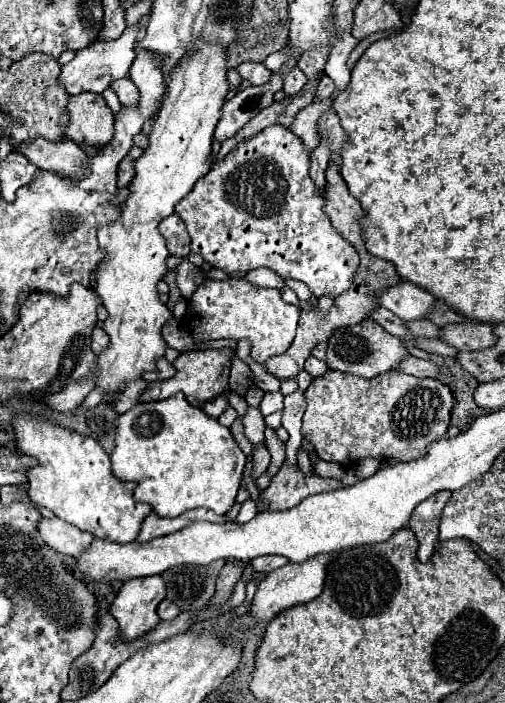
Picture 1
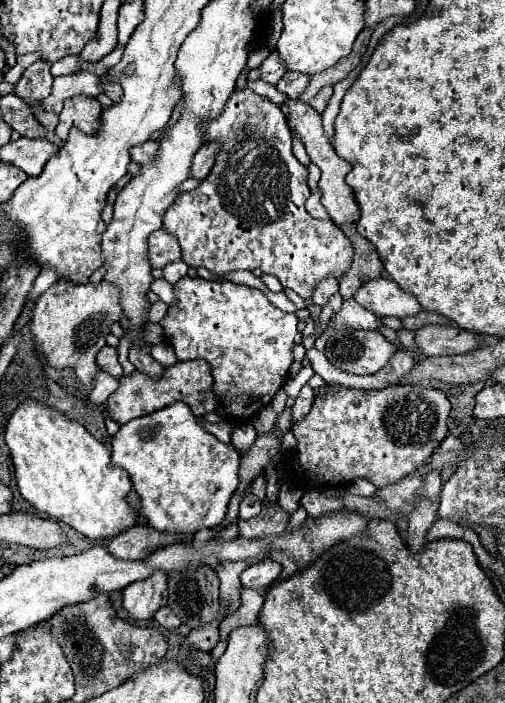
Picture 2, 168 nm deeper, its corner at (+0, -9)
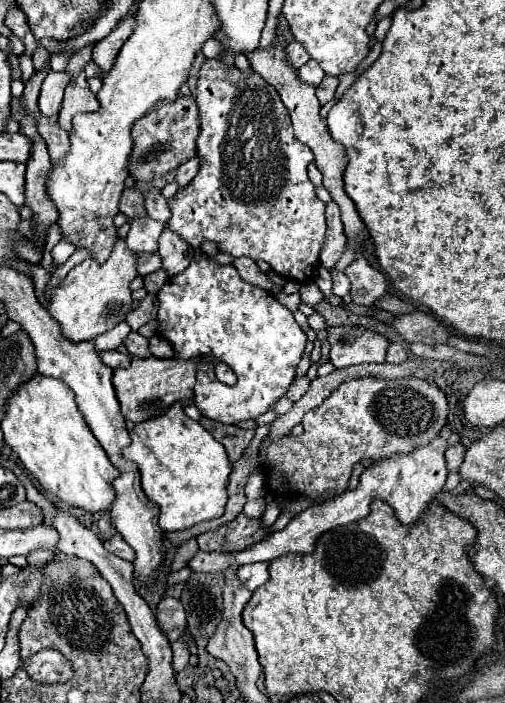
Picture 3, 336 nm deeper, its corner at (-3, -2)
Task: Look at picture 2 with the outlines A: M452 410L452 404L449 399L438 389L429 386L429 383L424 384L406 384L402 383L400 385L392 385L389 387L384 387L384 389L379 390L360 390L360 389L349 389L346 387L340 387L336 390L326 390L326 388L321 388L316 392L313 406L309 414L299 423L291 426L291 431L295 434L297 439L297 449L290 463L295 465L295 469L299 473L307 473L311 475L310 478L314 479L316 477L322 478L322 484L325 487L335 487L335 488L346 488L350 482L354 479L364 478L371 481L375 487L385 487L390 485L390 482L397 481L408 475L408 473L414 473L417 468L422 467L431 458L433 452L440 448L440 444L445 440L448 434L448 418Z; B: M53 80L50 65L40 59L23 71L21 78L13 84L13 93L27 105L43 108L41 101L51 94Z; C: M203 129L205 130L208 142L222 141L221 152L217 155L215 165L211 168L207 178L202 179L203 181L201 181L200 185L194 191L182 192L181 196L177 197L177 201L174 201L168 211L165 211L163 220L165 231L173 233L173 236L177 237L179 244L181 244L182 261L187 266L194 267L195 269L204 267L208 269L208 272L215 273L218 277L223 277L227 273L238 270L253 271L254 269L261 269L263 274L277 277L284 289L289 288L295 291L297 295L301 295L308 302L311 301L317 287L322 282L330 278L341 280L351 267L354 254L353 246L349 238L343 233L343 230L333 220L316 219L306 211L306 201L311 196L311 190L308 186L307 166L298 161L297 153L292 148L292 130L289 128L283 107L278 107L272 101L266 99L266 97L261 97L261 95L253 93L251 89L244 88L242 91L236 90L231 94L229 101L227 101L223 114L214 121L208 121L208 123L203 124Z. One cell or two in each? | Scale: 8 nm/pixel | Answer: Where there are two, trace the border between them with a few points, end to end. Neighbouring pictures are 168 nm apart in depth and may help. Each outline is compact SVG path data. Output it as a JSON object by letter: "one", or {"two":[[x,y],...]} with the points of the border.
{"A":"one","B":"one","C":"one"}

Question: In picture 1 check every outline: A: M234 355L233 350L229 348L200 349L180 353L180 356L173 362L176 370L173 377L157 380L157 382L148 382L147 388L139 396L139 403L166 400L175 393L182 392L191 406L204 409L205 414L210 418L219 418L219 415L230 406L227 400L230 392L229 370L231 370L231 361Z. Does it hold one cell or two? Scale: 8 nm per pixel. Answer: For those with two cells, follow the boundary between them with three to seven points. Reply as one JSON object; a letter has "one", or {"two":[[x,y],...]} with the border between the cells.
{"A":{"two":[[227,395],[222,393],[207,401],[202,407]]}}

